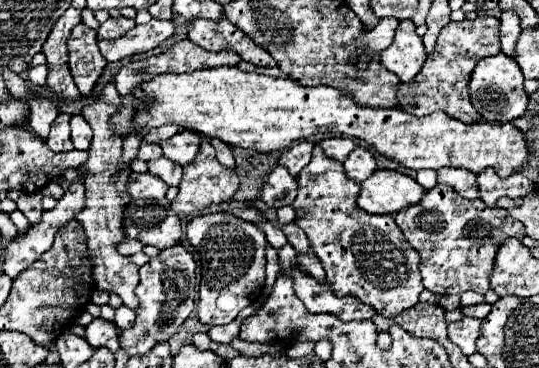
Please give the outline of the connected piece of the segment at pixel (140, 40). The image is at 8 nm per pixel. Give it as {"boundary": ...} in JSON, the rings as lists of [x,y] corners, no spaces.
{"boundary":[[[151,19],[145,25],[135,25],[121,39],[99,41],[99,51],[107,61],[119,61],[119,59],[155,49],[165,39],[169,39],[173,33],[175,33],[175,23],[173,21]]]}

